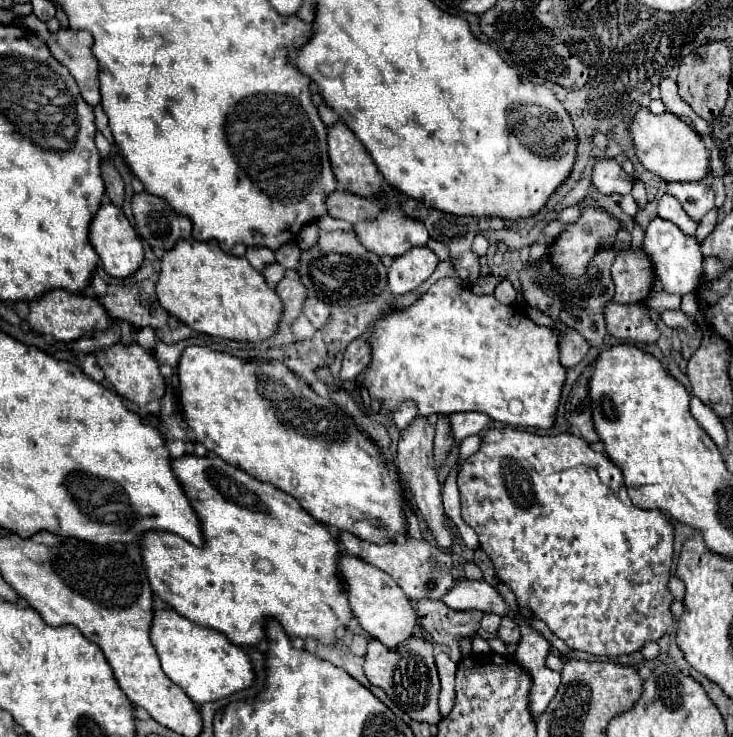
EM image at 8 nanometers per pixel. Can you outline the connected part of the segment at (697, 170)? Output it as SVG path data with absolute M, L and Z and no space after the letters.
M639 109L633 123L631 123L629 135L633 139L639 161L649 171L663 177L667 183L673 183L673 181L679 181L679 183L683 183L683 181L701 181L711 171L711 163L709 163L711 153L709 153L709 149L705 147L705 143L697 135L697 131L673 113L653 115L647 109Z

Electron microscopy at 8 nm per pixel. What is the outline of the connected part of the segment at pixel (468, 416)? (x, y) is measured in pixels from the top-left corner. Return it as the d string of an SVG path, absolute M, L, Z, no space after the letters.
M453 413L451 425L453 425L453 435L455 441L463 441L467 435L477 435L489 425L489 417L485 413Z

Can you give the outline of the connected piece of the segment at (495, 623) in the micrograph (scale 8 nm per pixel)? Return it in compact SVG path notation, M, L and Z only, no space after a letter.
M487 613L487 615L483 617L483 621L481 621L481 627L483 627L487 633L491 633L491 635L497 633L499 625L501 625L501 617L499 617L499 615L491 615L491 613Z

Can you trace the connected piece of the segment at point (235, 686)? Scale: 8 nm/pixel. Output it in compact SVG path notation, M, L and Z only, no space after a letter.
M173 609L155 611L151 641L159 653L161 667L173 683L177 683L193 703L203 705L249 689L255 683L255 673L249 655L233 645L221 631L199 627Z

